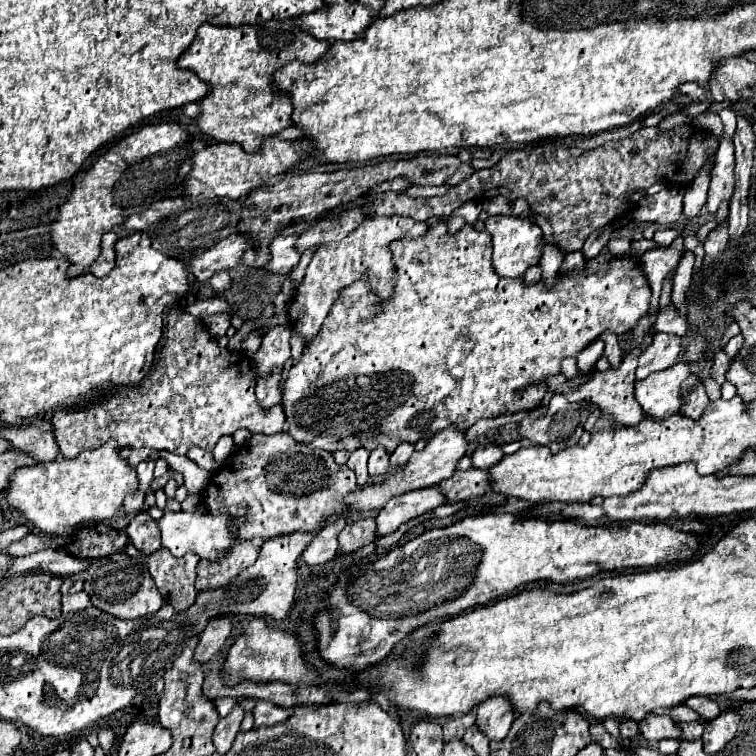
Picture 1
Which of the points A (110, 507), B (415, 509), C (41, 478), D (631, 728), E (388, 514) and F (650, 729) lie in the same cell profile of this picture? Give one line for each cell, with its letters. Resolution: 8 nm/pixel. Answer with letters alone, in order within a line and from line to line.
A C
B E
D
F

